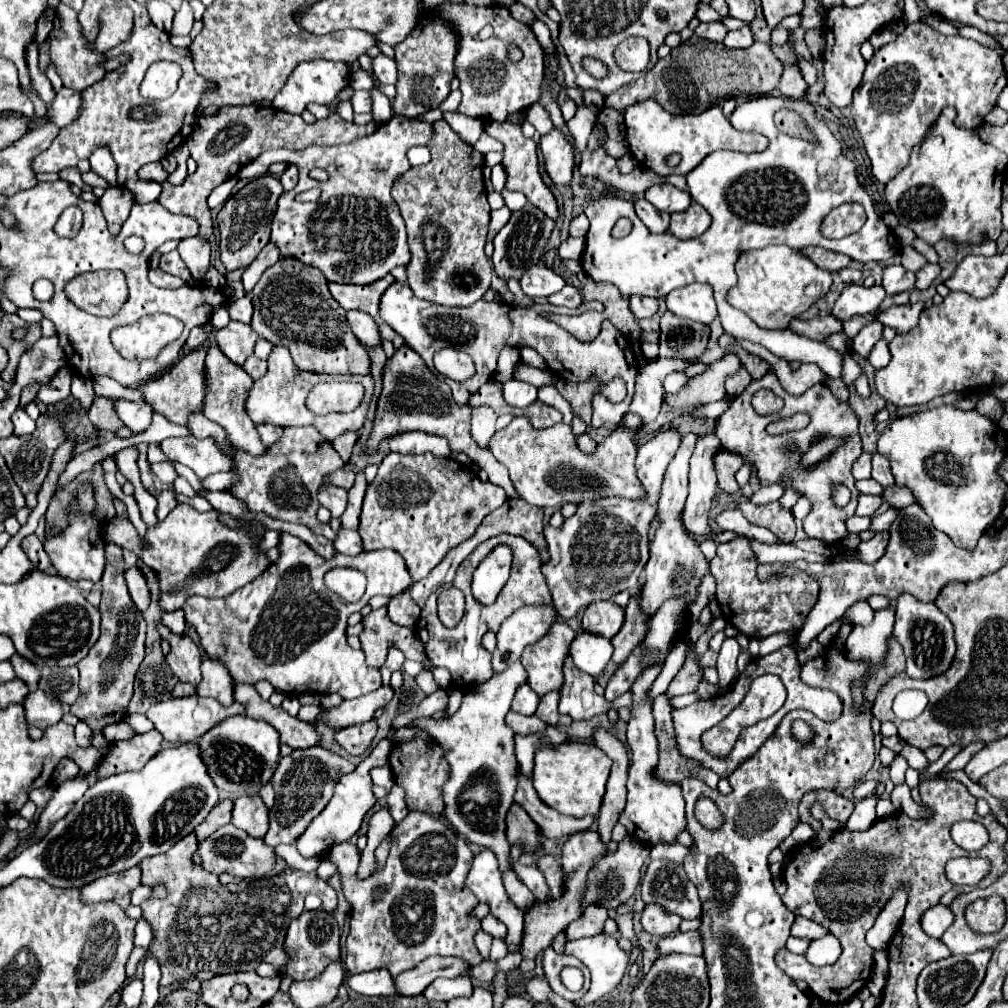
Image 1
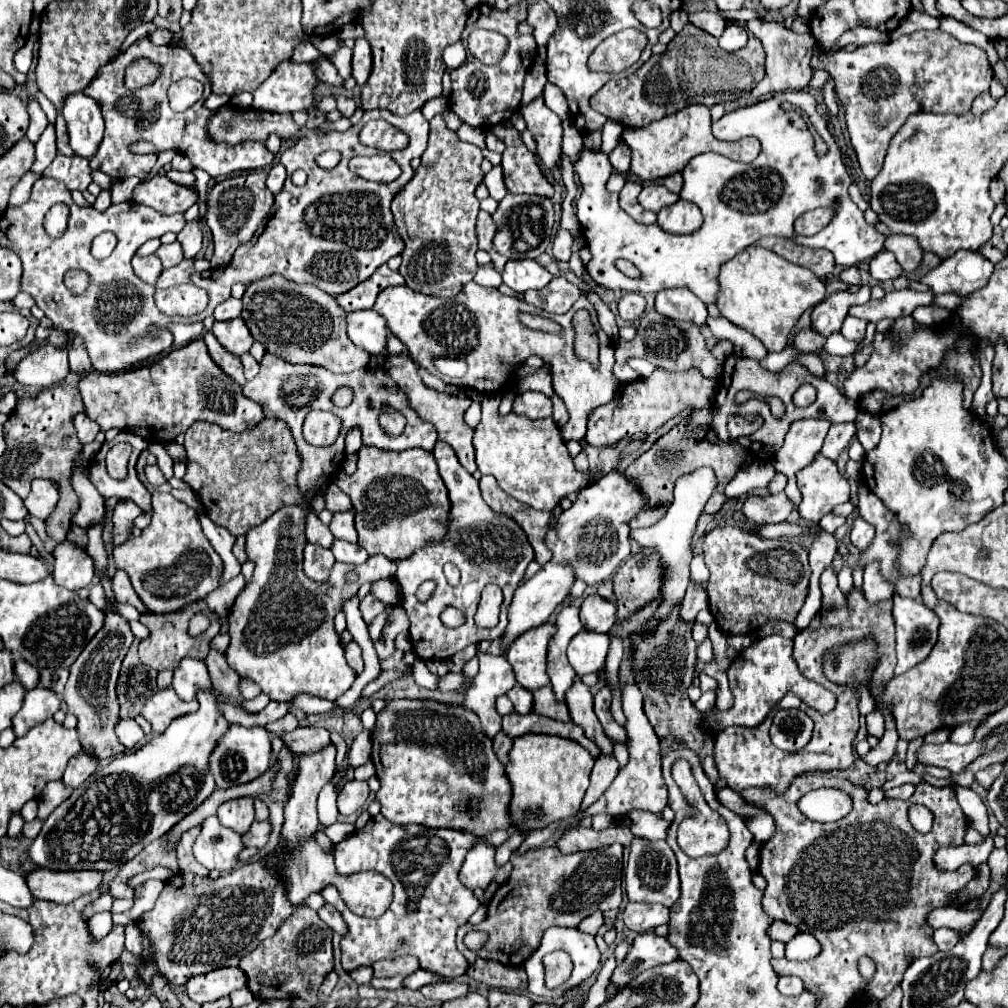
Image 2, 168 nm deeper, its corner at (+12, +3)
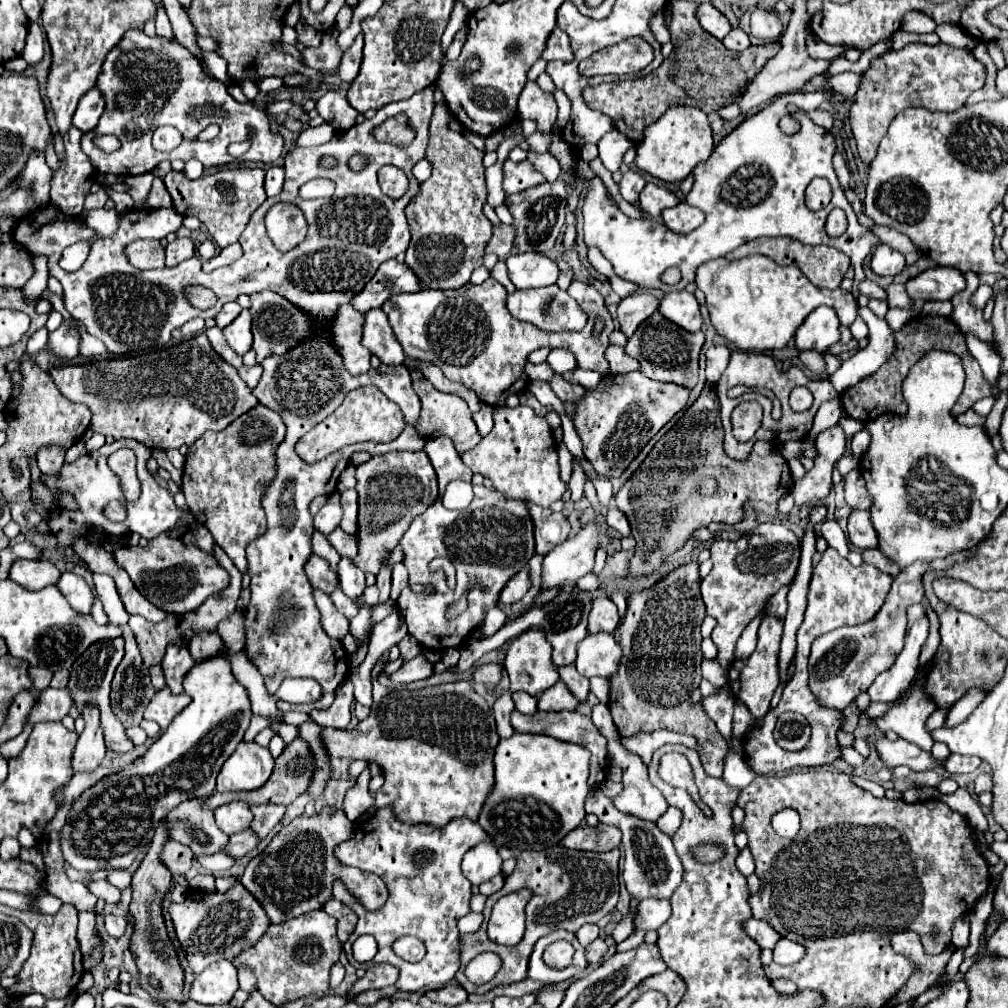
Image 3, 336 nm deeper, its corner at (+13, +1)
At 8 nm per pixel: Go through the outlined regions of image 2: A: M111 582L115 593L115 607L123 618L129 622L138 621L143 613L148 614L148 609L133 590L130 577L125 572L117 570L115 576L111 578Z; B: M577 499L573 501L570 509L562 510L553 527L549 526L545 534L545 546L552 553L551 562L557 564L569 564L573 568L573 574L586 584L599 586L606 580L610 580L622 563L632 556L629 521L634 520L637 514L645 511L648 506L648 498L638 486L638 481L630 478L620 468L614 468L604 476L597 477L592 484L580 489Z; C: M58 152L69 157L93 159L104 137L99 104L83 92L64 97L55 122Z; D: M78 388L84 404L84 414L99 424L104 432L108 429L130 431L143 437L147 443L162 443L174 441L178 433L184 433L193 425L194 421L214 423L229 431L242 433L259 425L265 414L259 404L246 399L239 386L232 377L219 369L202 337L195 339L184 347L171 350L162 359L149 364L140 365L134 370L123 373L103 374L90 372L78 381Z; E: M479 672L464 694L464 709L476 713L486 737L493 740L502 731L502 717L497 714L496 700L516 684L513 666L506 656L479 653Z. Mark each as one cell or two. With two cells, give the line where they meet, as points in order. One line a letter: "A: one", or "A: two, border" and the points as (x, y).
A: two, border (116, 602), (128, 603), (135, 606), (142, 613)
B: one
C: two, border (59, 112), (65, 121), (68, 142), (75, 155)
D: one
E: one

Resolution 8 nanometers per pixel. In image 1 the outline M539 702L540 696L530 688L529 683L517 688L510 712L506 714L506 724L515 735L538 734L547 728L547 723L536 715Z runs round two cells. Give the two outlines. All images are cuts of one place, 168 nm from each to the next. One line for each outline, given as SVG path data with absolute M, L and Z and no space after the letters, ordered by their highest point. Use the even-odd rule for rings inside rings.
M526 683L517 688L510 710L524 716L536 715L539 702L540 696L530 688L529 683Z
M510 710L506 714L506 724L515 735L538 734L547 728L547 723L540 720L537 715L524 716L524 714L519 714L519 712L514 712L514 710Z

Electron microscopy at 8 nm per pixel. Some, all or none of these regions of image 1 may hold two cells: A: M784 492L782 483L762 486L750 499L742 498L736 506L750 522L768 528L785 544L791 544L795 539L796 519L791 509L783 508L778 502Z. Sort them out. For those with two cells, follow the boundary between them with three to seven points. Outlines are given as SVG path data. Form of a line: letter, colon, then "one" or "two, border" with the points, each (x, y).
A: two, border (749, 500), (758, 504), (777, 501)

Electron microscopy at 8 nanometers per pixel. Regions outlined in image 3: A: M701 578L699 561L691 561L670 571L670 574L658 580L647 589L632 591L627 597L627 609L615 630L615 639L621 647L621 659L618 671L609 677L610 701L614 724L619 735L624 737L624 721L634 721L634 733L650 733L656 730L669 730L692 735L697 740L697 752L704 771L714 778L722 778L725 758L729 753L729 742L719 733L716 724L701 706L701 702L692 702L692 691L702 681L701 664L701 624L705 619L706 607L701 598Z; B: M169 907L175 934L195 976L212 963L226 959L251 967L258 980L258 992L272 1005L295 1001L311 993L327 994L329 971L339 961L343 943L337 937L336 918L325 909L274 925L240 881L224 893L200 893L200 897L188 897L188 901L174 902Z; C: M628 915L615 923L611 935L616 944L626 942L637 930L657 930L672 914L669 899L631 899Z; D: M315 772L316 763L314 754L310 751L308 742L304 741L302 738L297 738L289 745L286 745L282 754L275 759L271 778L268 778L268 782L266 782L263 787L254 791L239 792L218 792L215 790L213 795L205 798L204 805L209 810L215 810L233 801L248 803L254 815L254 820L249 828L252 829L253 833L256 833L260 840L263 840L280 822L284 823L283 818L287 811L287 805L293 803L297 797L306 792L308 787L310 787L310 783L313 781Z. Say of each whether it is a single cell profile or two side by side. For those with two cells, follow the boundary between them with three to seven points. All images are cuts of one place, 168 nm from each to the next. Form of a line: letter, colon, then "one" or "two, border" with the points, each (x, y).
A: one
B: two, border (270, 923), (257, 941), (246, 947), (235, 958), (236, 960)
C: two, border (639, 901), (632, 918), (632, 923), (637, 929)
D: two, border (250, 806), (255, 803), (279, 803), (286, 806)

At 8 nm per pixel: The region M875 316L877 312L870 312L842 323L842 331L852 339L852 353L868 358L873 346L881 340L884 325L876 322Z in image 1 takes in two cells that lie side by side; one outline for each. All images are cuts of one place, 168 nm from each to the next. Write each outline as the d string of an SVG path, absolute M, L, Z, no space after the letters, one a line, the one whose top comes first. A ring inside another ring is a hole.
M870 312L863 316L853 316L851 320L842 323L842 331L844 331L849 338L855 338L855 336L857 336L857 332L859 332L865 324L876 321L875 316L877 316L877 312Z
M876 321L865 324L857 332L857 336L852 338L852 353L855 352L859 356L868 358L873 346L882 338L883 328L884 325Z

